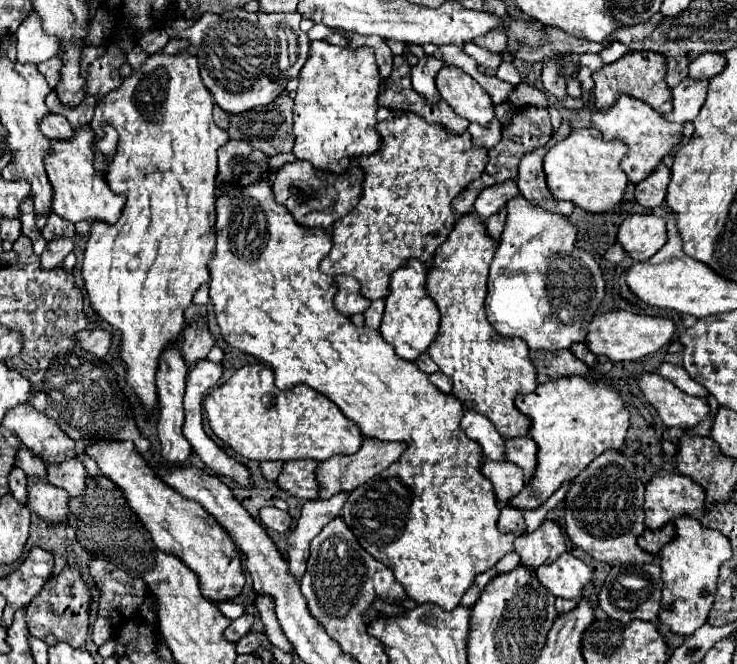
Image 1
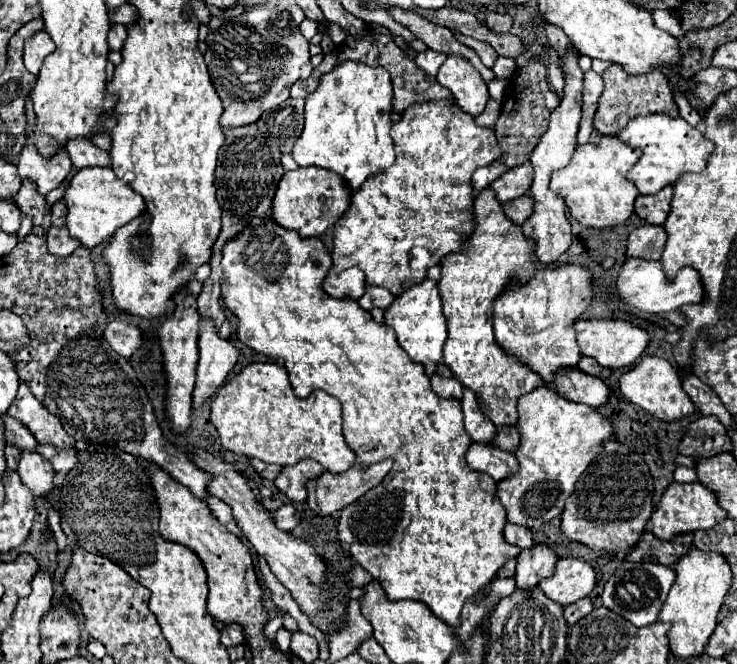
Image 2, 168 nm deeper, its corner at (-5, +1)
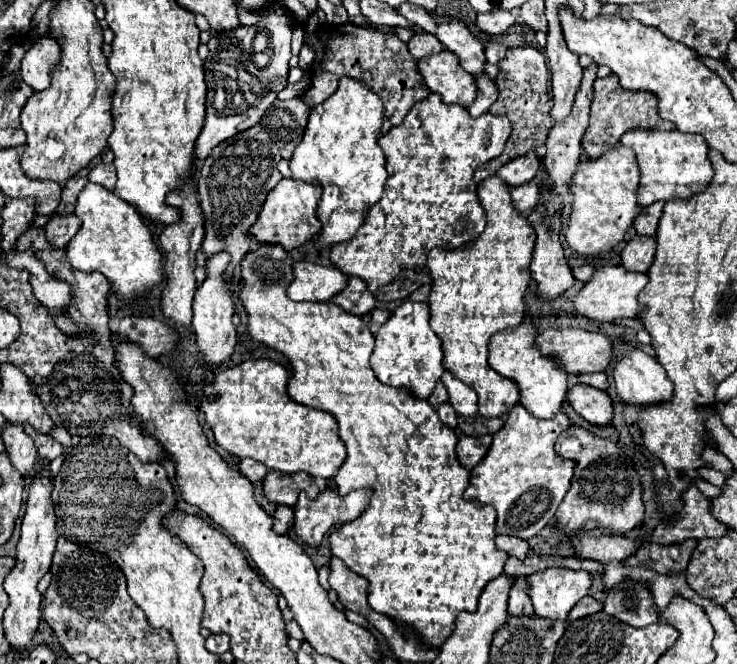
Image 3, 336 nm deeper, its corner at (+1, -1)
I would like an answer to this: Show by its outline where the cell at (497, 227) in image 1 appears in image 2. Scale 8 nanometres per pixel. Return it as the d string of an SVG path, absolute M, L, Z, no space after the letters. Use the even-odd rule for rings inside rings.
M528 194L524 198L516 198L512 202L506 202L502 206L504 214L508 220L512 220L516 226L522 226L524 220L532 214L532 198L528 198Z

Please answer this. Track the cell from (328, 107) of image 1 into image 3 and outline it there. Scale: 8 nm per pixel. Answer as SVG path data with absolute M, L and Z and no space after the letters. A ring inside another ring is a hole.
M342 80L338 92L326 104L312 108L304 138L290 158L290 170L294 180L322 186L322 198L316 208L322 230L314 242L316 250L352 240L368 210L382 198L388 172L384 152L378 146L380 126L382 102L356 80Z

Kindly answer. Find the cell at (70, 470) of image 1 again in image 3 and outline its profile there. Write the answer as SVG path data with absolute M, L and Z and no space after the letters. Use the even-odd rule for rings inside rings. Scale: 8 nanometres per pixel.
M36 432L36 450L38 450L40 458L54 460L54 458L58 458L62 454L62 444L56 442L50 434Z

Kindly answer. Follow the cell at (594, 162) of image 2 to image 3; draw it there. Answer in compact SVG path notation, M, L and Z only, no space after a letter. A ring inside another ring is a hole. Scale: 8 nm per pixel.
M618 144L598 160L584 160L572 180L572 214L566 230L566 244L582 256L600 254L614 248L626 238L634 218L640 214L636 192L640 186L640 170L634 152Z

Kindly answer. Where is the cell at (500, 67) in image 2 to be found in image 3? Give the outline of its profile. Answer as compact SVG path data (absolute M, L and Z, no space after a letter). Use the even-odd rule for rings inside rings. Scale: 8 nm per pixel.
M490 42L486 44L486 60L490 64L498 64L506 54L506 46L504 44L498 44L498 42Z

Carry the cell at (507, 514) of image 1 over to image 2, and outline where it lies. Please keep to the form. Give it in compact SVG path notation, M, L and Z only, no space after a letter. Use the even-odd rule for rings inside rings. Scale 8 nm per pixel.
M506 524L504 528L504 538L510 544L516 544L520 548L530 548L534 544L532 540L532 532L524 526L516 526L516 524Z

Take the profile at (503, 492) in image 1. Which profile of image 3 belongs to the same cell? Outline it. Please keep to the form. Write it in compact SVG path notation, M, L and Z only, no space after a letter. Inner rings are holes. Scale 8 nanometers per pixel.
M460 434L460 440L456 444L456 454L458 454L460 464L466 470L472 470L486 456L490 444L492 444L492 436L490 434L484 434L484 436Z

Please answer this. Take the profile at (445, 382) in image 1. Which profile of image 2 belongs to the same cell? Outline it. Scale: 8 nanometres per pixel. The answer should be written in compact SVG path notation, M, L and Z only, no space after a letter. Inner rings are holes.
M432 374L430 376L430 382L432 382L432 390L436 394L440 394L440 396L452 396L452 398L458 398L460 400L462 384L456 378L442 378L438 374Z

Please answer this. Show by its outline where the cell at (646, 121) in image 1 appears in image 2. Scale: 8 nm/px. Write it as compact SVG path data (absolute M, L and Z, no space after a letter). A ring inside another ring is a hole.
M648 114L648 116L636 116L632 118L618 138L632 146L640 148L642 156L636 162L636 166L628 172L628 178L636 184L640 194L656 194L666 184L674 184L676 178L684 172L702 172L708 160L708 154L712 154L714 146L710 140L706 140L698 128L690 126L686 120L670 118L666 114Z

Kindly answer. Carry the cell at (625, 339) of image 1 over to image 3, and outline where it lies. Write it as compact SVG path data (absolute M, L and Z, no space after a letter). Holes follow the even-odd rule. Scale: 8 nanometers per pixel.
M548 328L534 340L536 348L542 352L542 356L550 356L556 360L558 368L562 368L566 374L586 374L586 372L606 372L608 364L612 362L612 344L604 334L586 332L582 328L566 328L556 330Z

